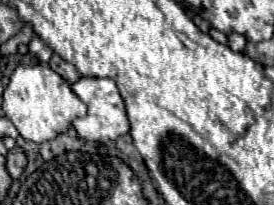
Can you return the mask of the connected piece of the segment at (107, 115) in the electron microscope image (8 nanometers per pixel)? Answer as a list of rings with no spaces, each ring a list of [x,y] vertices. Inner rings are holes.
[[[82,77],[72,85],[72,91],[88,105],[88,115],[84,119],[74,121],[74,129],[82,139],[88,141],[98,141],[98,143],[108,143],[116,141],[120,135],[126,135],[130,131],[128,117],[126,117],[126,107],[124,101],[118,93],[118,87],[114,79],[100,79],[100,77]]]

